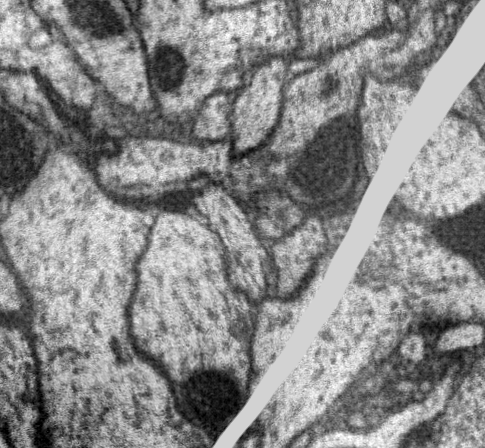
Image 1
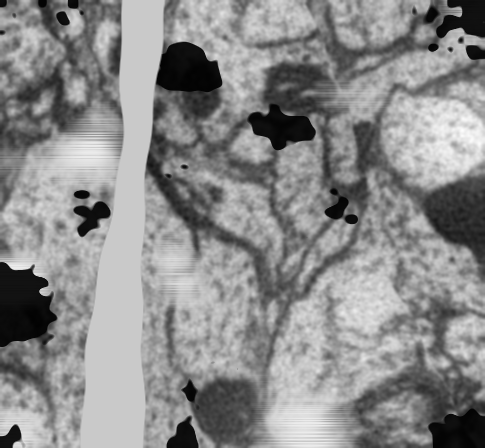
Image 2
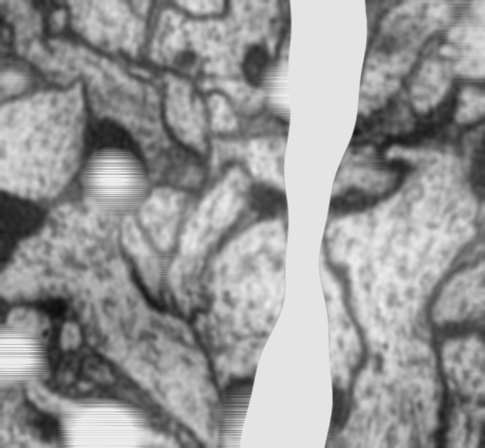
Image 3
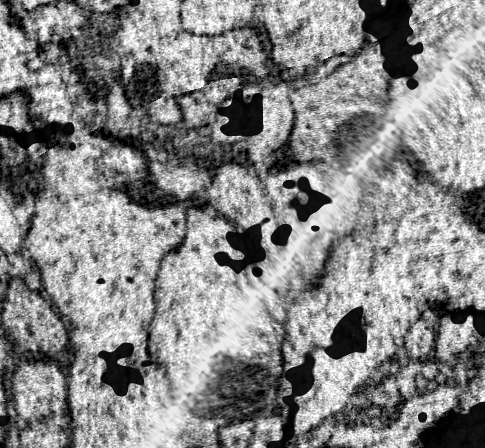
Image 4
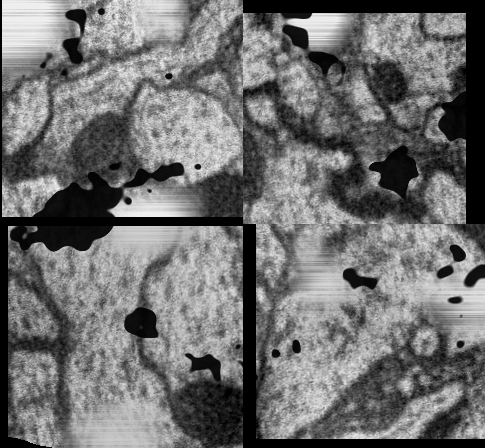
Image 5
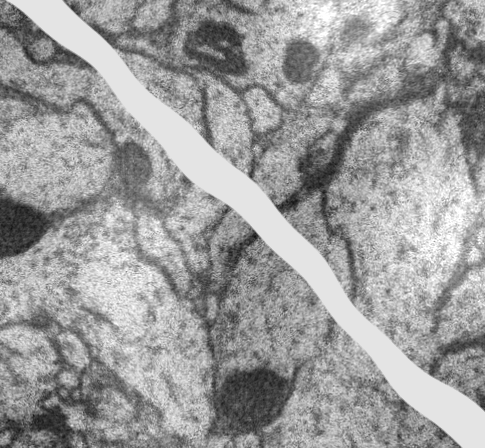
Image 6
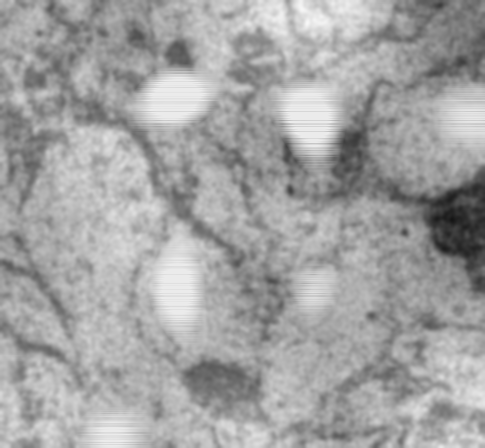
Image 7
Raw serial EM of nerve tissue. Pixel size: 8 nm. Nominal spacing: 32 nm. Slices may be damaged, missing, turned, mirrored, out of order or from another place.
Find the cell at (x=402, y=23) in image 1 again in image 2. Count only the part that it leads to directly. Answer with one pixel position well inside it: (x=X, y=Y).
(x=424, y=33)

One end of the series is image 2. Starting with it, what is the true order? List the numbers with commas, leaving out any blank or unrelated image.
2, 6, 7, 4, 5, 3, 1

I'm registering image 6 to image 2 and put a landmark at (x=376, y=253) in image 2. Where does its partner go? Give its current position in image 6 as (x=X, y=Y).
(x=108, y=249)

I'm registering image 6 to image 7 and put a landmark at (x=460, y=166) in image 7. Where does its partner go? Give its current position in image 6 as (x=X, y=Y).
(x=23, y=188)

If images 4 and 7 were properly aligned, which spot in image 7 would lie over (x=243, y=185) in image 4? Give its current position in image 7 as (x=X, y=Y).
(x=236, y=200)

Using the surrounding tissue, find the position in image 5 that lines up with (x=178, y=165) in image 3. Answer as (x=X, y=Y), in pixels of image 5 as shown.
(x=33, y=159)

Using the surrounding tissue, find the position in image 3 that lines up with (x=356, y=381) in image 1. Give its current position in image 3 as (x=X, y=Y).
(x=122, y=376)

